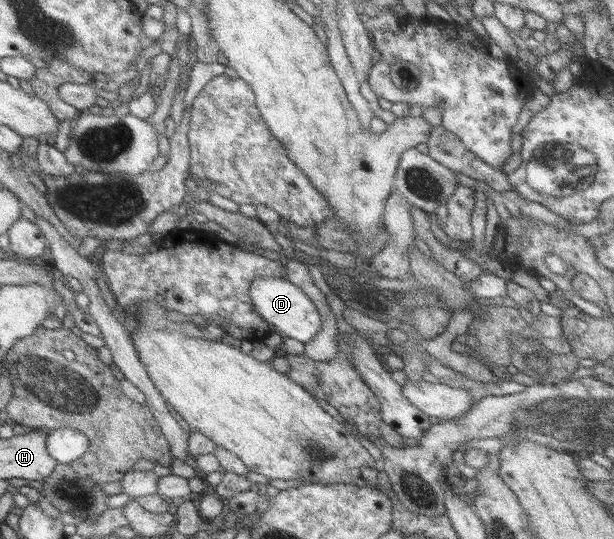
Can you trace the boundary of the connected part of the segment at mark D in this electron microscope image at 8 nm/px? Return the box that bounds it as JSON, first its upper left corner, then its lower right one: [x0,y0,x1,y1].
[249,278,321,342]

